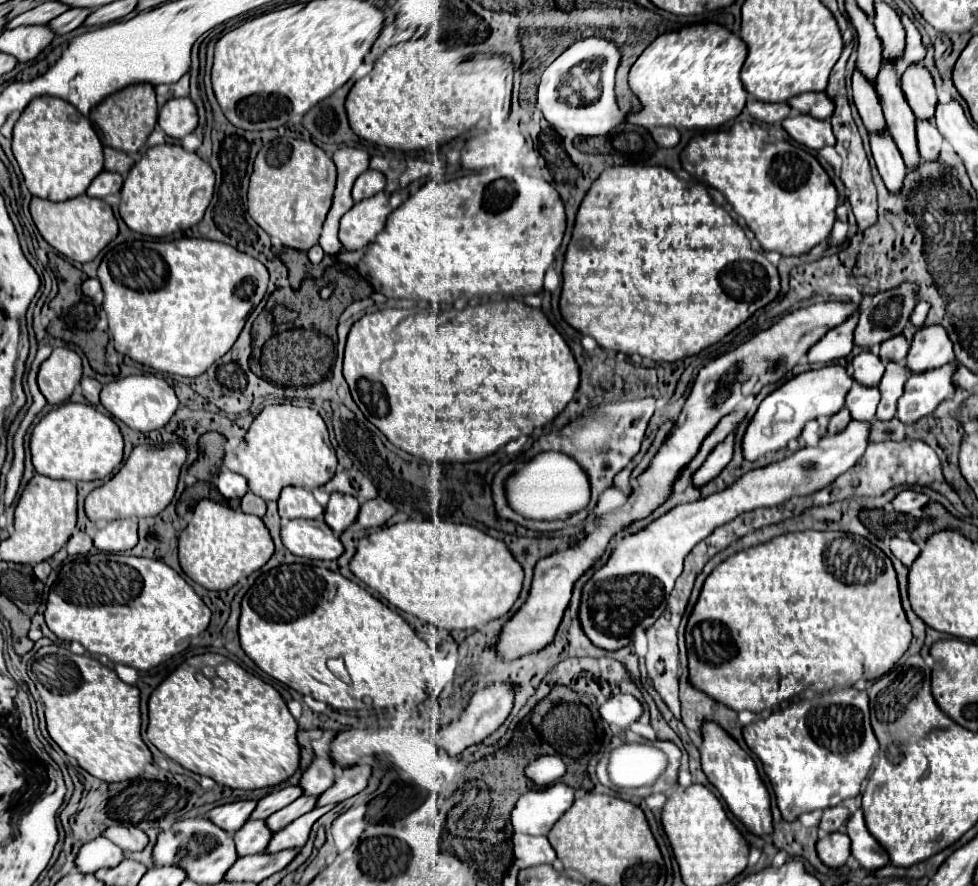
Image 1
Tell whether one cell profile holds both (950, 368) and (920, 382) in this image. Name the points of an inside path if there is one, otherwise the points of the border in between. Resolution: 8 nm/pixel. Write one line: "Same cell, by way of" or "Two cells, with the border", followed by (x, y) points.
Same cell, by way of (923, 383)

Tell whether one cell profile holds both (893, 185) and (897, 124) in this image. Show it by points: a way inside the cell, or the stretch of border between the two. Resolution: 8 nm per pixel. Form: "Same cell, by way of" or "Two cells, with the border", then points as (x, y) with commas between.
Two cells, with the border (884, 126), (889, 130), (889, 133), (891, 133), (891, 135), (894, 137), (895, 143), (898, 145), (899, 151), (902, 153), (907, 169)

